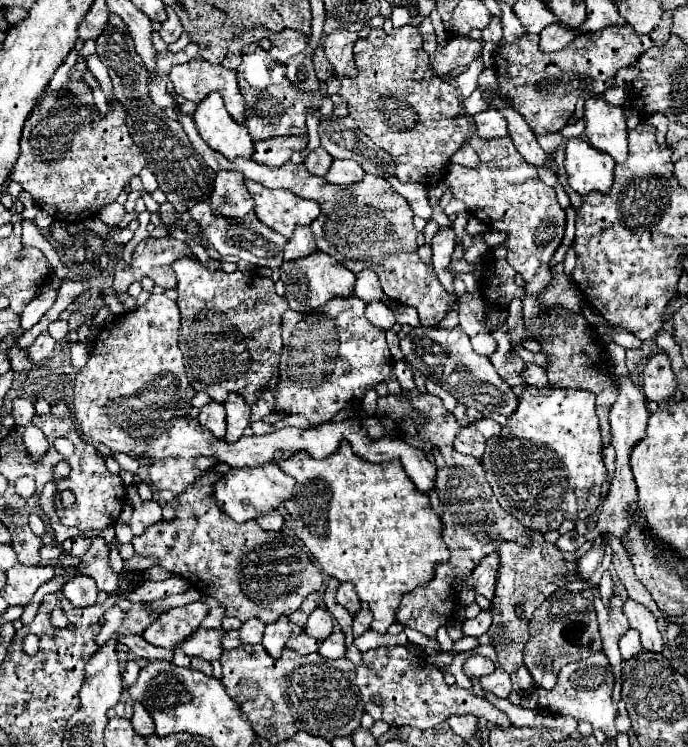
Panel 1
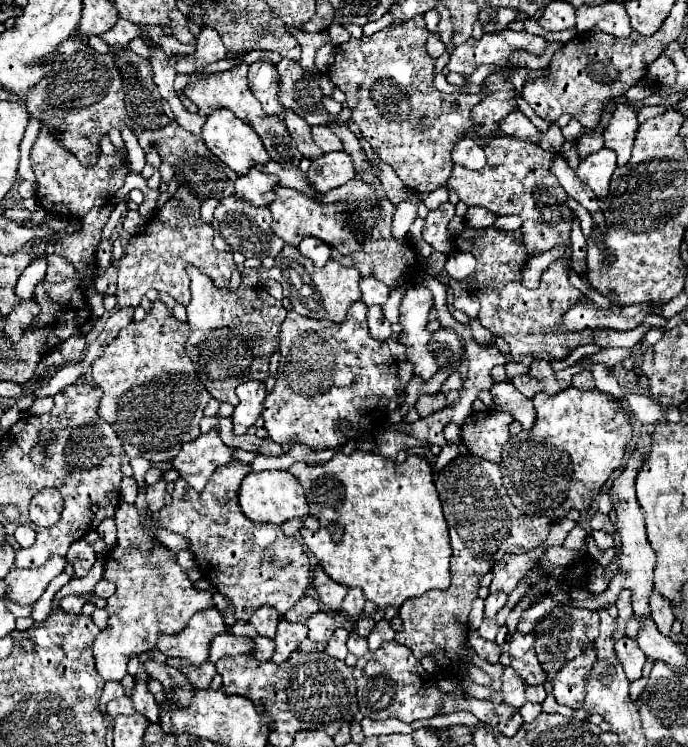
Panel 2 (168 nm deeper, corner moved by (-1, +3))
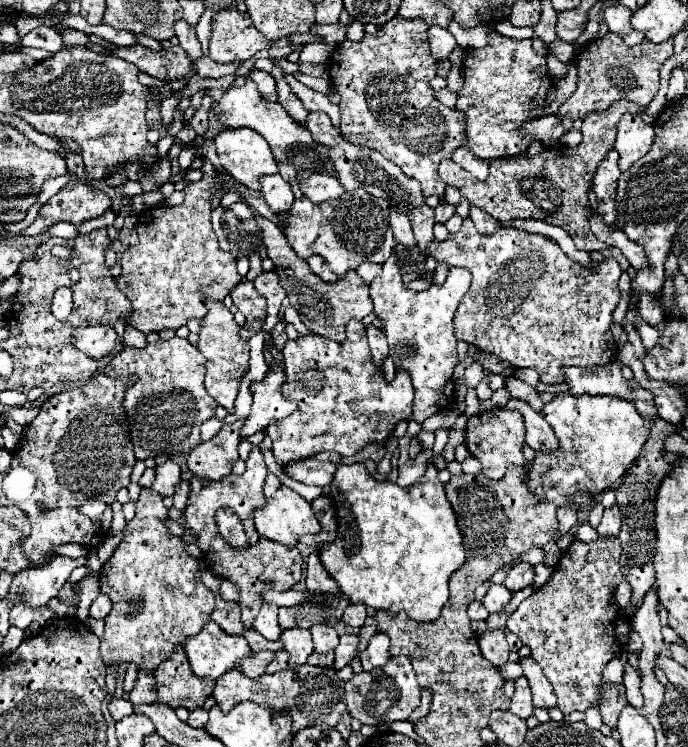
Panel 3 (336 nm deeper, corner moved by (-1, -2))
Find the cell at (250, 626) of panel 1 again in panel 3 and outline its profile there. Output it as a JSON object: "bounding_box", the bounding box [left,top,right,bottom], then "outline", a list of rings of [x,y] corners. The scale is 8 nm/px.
{"bounding_box":[253,604,281,640],"outline":[[[263,604],[255,622],[253,622],[253,628],[267,640],[279,640],[281,626],[277,622],[277,606],[275,604]]]}

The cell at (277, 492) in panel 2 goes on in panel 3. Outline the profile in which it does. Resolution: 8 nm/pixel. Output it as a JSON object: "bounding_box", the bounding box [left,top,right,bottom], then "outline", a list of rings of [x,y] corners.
{"bounding_box":[253,486,321,546],"outline":[[[279,486],[275,496],[253,512],[253,520],[261,536],[287,546],[295,546],[299,536],[321,528],[311,504],[287,486]]]}

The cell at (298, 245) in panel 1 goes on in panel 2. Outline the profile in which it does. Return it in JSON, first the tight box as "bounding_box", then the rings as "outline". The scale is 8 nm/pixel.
{"bounding_box":[299,237,331,267],"outline":[[[305,237],[299,245],[299,251],[315,263],[315,267],[323,267],[331,259],[331,247],[327,247],[321,239]]]}

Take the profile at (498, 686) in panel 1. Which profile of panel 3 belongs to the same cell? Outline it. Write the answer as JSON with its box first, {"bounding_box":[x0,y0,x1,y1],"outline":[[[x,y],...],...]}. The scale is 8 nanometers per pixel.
{"bounding_box":[509,676,533,718],"outline":[[[521,676],[515,680],[515,694],[511,698],[511,708],[509,708],[515,716],[519,718],[529,718],[533,714],[533,702],[531,702],[531,690],[527,684],[527,678]]]}

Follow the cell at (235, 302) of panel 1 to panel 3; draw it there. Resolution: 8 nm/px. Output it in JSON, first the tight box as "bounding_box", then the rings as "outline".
{"bounding_box":[199,298,249,412],"outline":[[[213,298],[203,300],[207,314],[201,318],[201,332],[199,332],[199,352],[205,356],[205,388],[223,406],[227,412],[235,412],[235,398],[239,392],[239,382],[249,370],[249,346],[247,340],[239,334],[239,326],[233,320],[233,314],[225,308],[223,302]]]}

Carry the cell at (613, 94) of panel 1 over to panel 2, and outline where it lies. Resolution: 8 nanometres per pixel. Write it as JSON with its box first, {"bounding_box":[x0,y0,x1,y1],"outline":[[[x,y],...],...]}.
{"bounding_box":[561,118,582,142],"outline":[[[572,118],[568,125],[561,129],[564,138],[569,142],[573,142],[580,135],[581,130],[582,126],[575,118]]]}

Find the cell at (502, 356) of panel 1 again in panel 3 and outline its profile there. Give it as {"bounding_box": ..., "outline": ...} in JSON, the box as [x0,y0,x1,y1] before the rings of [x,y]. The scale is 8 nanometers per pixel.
{"bounding_box":[565,362,657,418],"outline":[[[611,362],[599,368],[565,368],[565,384],[569,394],[579,398],[583,394],[589,396],[619,396],[625,400],[633,400],[637,412],[643,418],[657,418],[655,404],[651,404],[651,392],[639,388],[635,380],[625,380],[621,376],[621,364]]]}

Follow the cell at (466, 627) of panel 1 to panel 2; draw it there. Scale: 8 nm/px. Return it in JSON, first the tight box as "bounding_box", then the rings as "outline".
{"bounding_box":[485,593,507,619],"outline":[[[491,593],[485,599],[485,619],[495,619],[495,615],[499,613],[499,609],[505,605],[507,601],[507,593]]]}

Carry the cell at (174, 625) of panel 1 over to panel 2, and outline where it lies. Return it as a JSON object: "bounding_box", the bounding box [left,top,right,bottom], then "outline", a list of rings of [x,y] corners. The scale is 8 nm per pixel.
{"bounding_box":[157,609,229,667],"outline":[[[205,609],[195,613],[179,635],[161,635],[157,639],[157,649],[167,657],[181,657],[199,667],[209,661],[211,639],[219,633],[229,633],[221,613],[217,609]]]}

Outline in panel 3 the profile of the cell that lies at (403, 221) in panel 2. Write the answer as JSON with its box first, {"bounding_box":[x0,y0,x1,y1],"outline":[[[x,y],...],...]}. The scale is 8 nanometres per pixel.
{"bounding_box":[369,249,471,422],"outline":[[[395,249],[383,264],[383,274],[369,284],[369,296],[373,300],[375,314],[383,322],[383,332],[389,340],[389,354],[395,360],[395,366],[407,370],[413,380],[413,420],[417,422],[423,422],[425,418],[455,404],[455,386],[451,376],[459,358],[457,338],[453,334],[453,314],[469,284],[471,272],[467,268],[451,268],[443,286],[431,284],[431,288],[425,292],[413,292],[401,282],[399,257]]]}

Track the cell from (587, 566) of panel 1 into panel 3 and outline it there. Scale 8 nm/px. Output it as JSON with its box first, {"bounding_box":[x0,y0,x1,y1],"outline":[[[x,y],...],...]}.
{"bounding_box":[597,506,621,538],"outline":[[[611,506],[605,510],[603,514],[603,520],[601,524],[597,526],[597,532],[601,538],[615,538],[619,534],[619,528],[621,528],[621,514],[619,514],[619,508],[617,506]]]}

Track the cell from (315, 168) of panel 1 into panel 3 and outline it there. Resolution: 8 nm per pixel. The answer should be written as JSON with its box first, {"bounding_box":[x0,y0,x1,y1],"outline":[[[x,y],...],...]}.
{"bounding_box":[271,66,307,126],"outline":[[[273,66],[271,70],[271,76],[275,78],[277,82],[277,96],[279,96],[279,104],[285,108],[285,112],[301,126],[307,124],[307,108],[301,104],[301,100],[291,92],[291,88],[287,86],[287,82],[283,80],[283,70],[279,66]]]}

